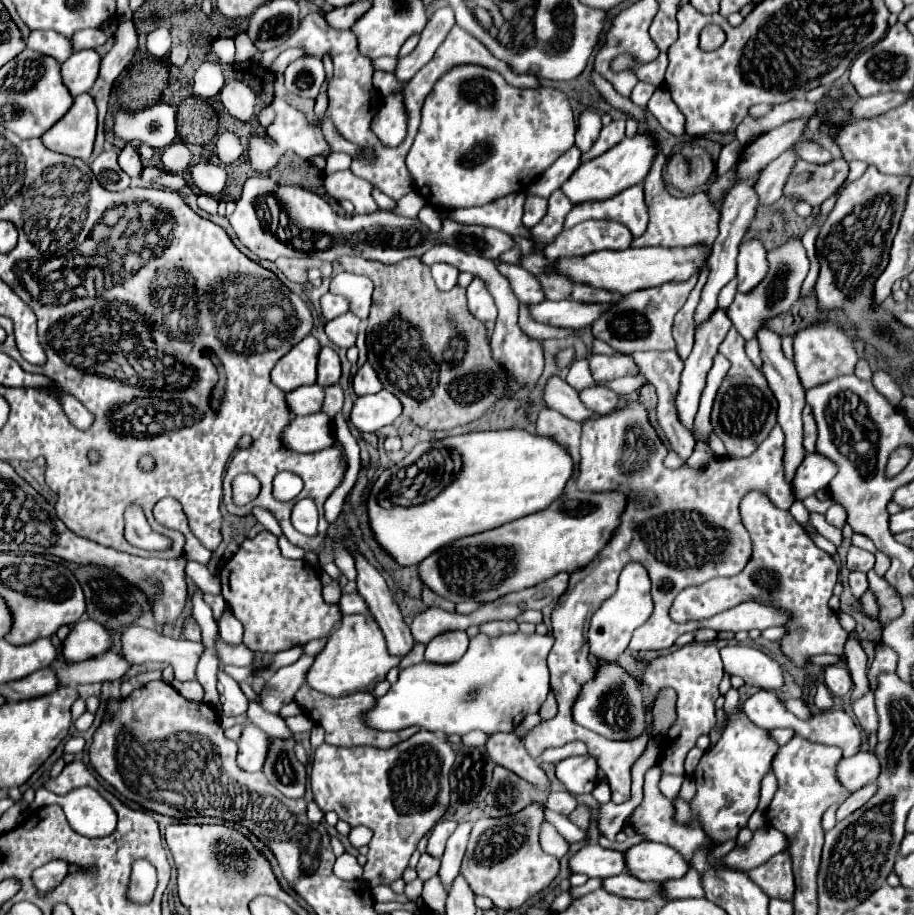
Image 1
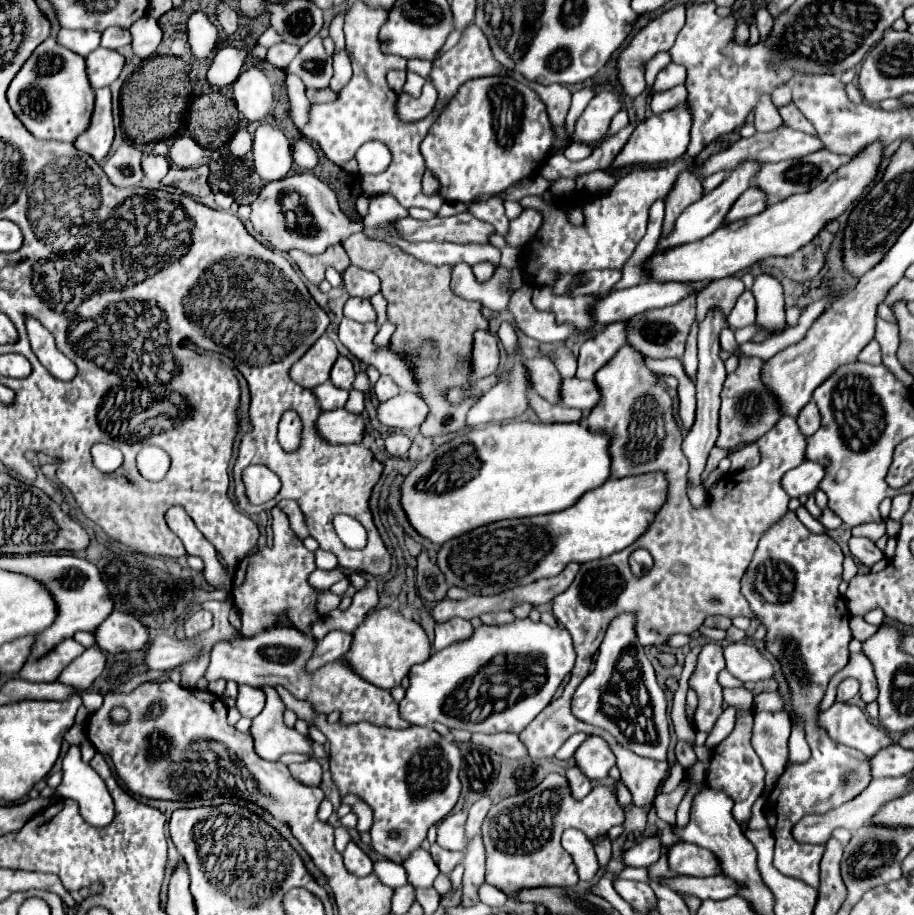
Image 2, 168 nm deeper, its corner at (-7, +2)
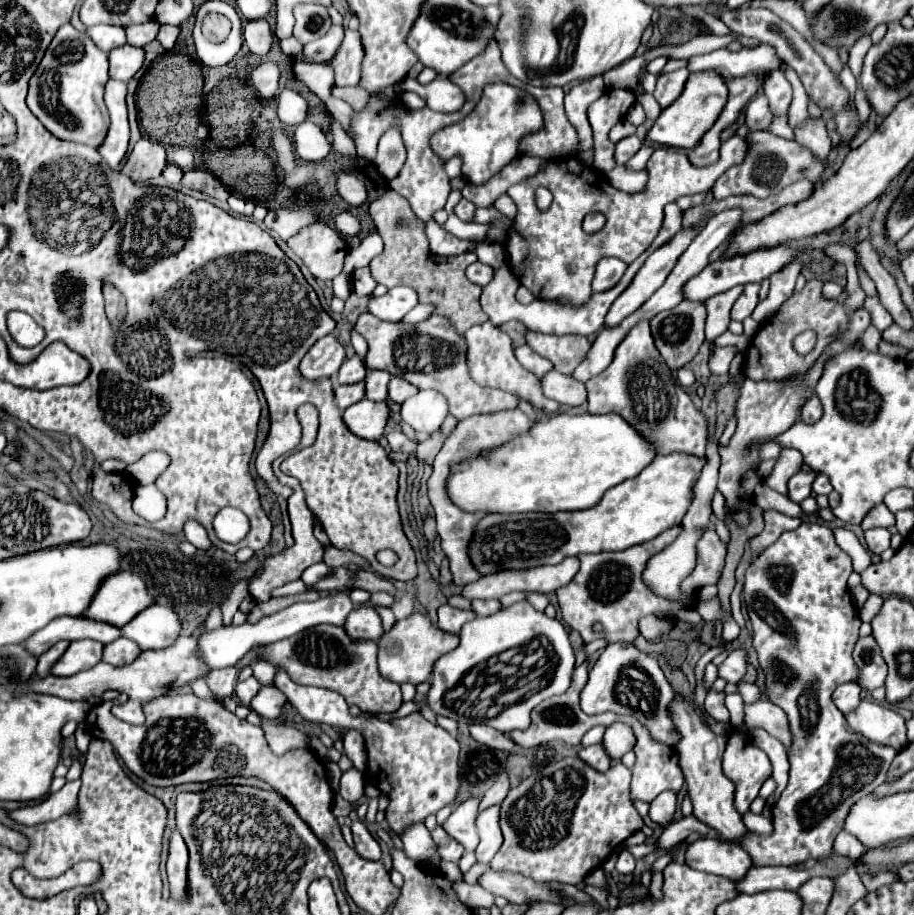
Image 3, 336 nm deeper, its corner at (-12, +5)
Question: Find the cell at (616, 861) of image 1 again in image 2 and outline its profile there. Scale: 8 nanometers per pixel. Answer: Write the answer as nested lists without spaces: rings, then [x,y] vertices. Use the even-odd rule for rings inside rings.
[[[646,838],[622,852],[624,866],[630,868],[648,868],[660,858],[660,842],[656,838]]]

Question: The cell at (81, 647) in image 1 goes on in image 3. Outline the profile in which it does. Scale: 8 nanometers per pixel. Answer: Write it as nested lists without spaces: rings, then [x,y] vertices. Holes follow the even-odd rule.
[[[151,605],[123,627],[123,635],[141,649],[165,649],[181,633],[177,611],[167,605]]]

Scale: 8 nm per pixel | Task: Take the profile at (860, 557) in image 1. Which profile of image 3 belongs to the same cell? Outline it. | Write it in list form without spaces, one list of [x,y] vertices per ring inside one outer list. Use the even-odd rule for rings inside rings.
[[[887,529],[865,531],[865,541],[867,541],[867,547],[871,553],[881,555],[885,549],[889,549],[889,539],[891,539],[891,533]]]

